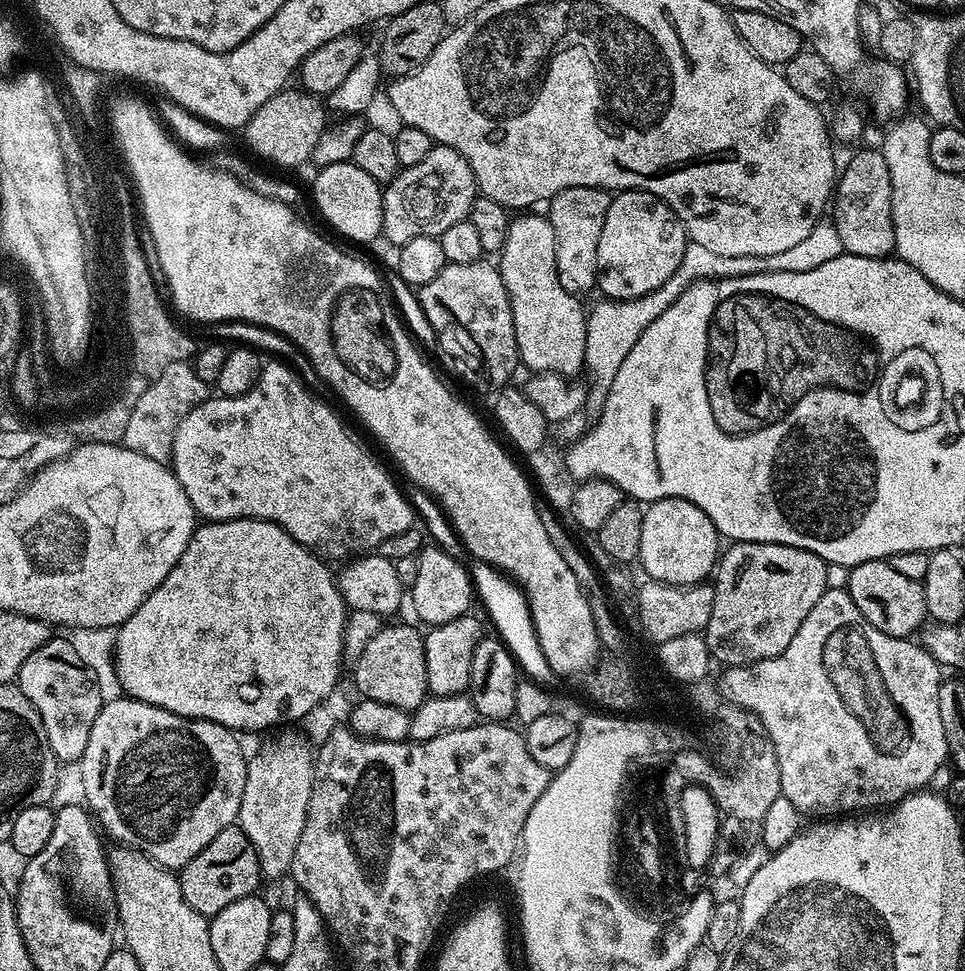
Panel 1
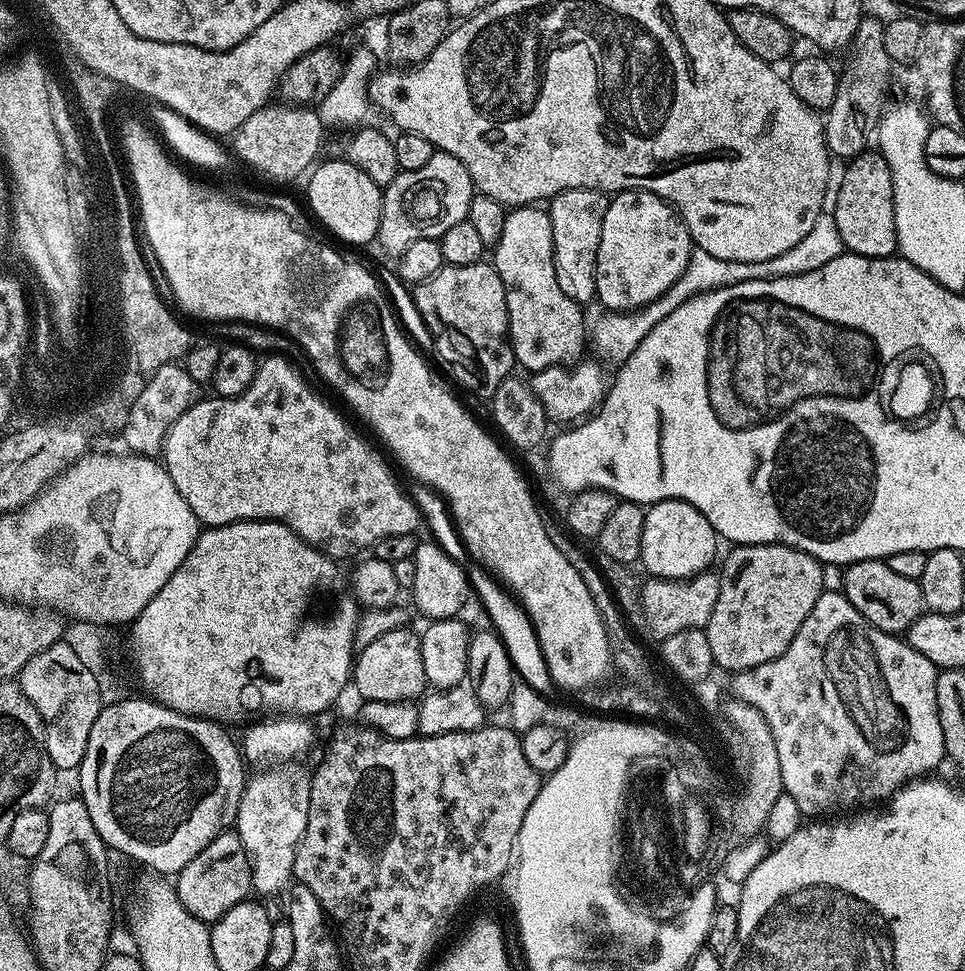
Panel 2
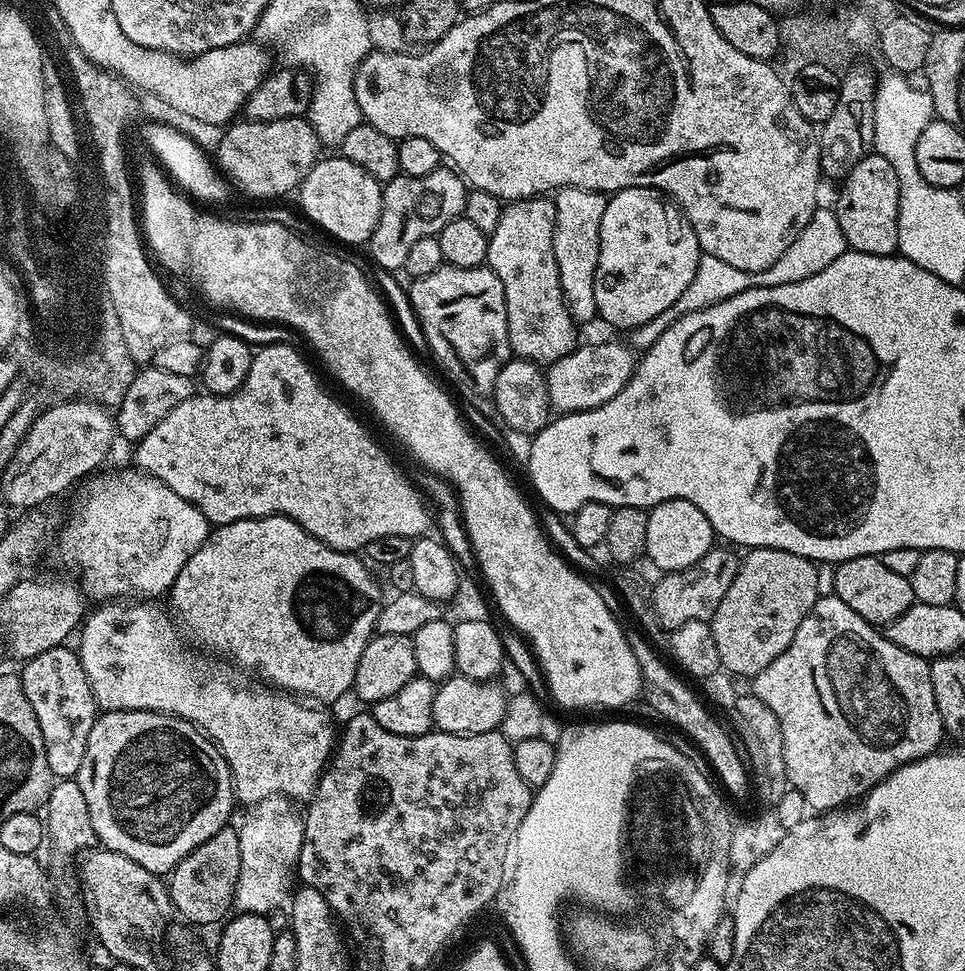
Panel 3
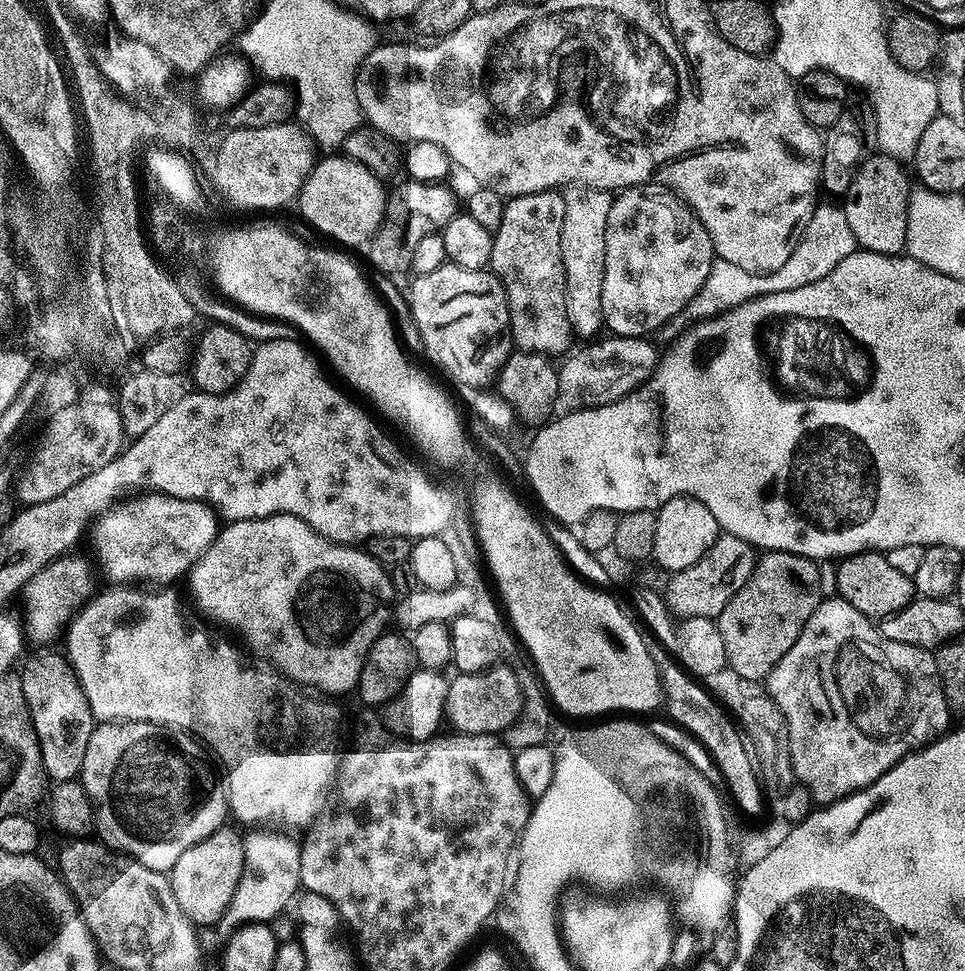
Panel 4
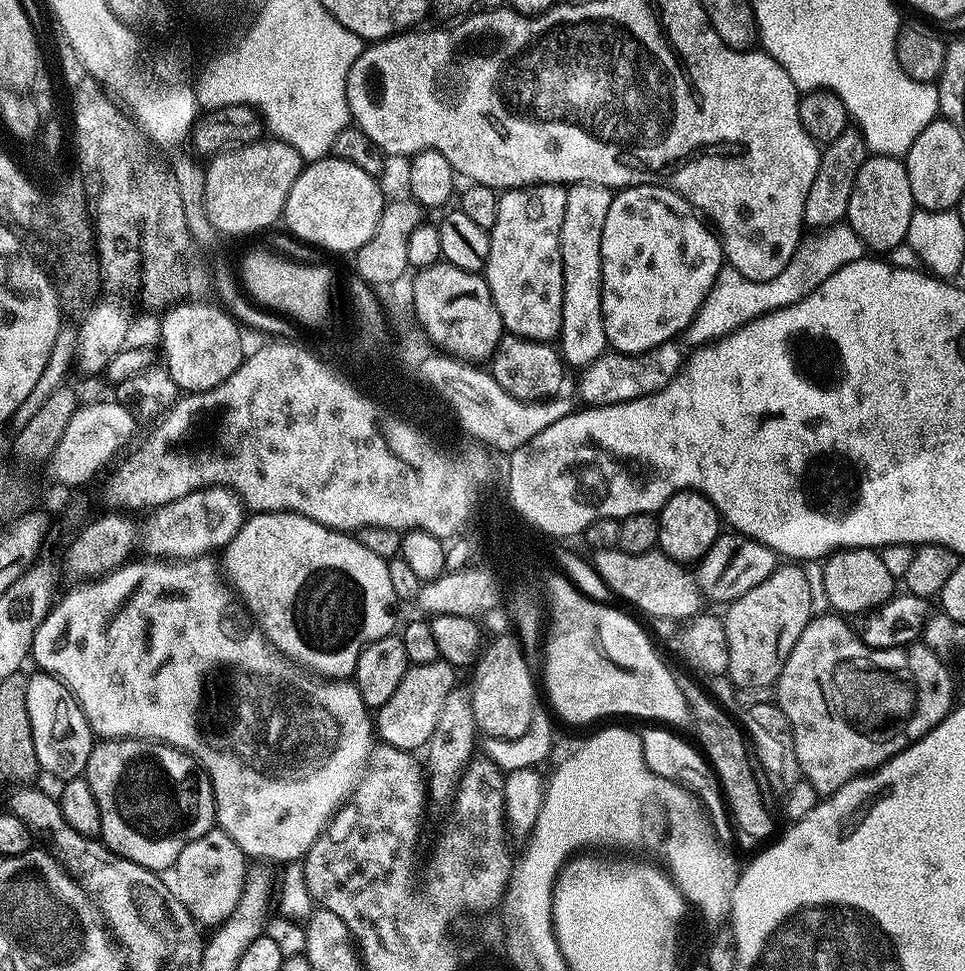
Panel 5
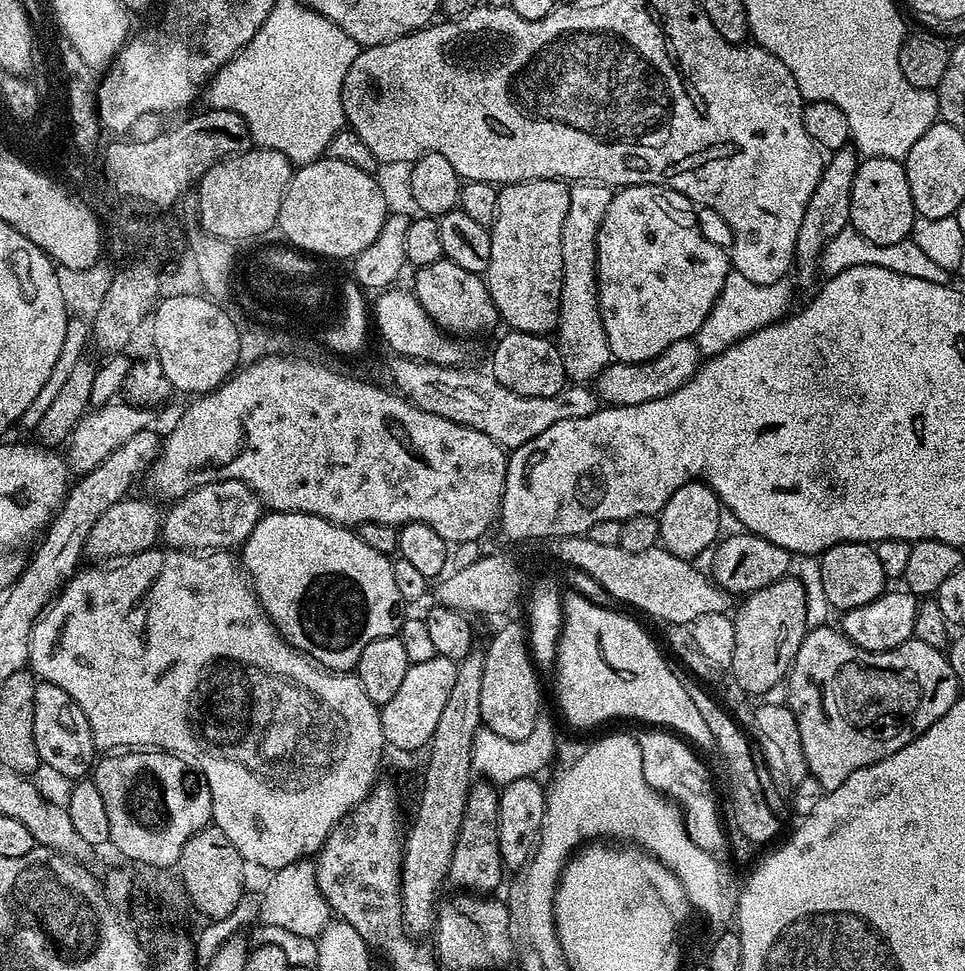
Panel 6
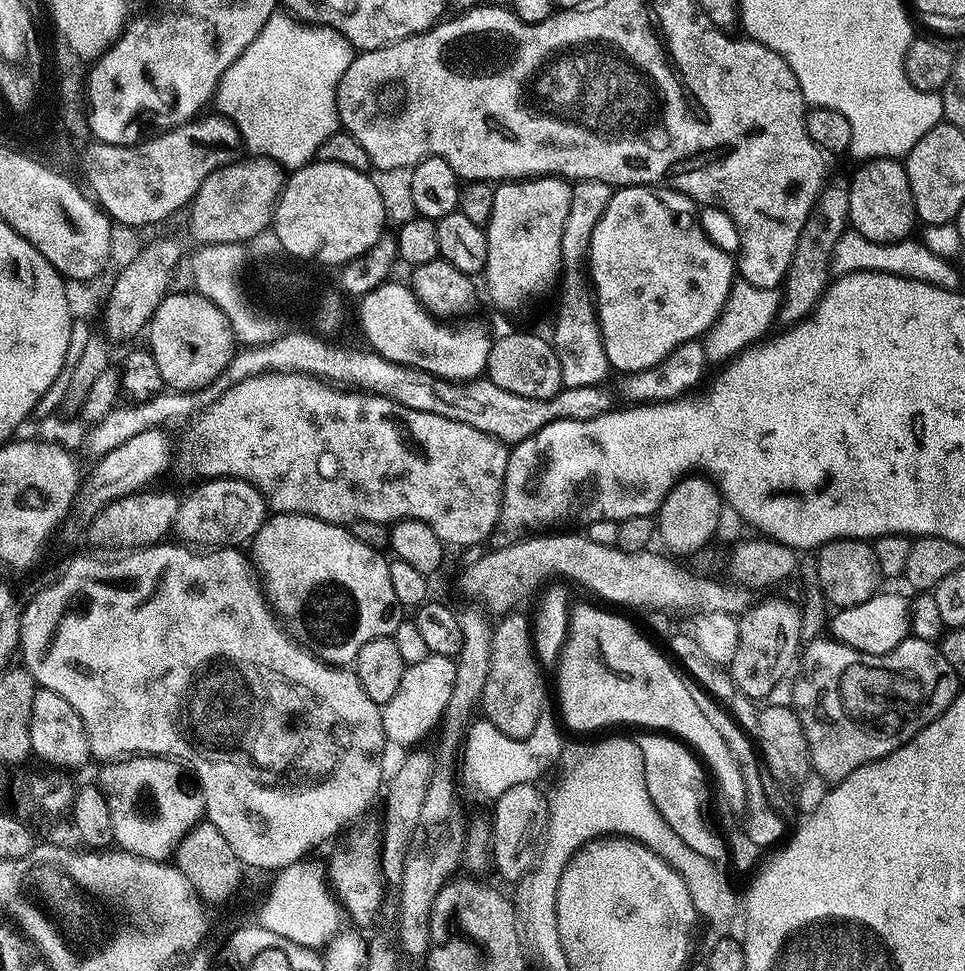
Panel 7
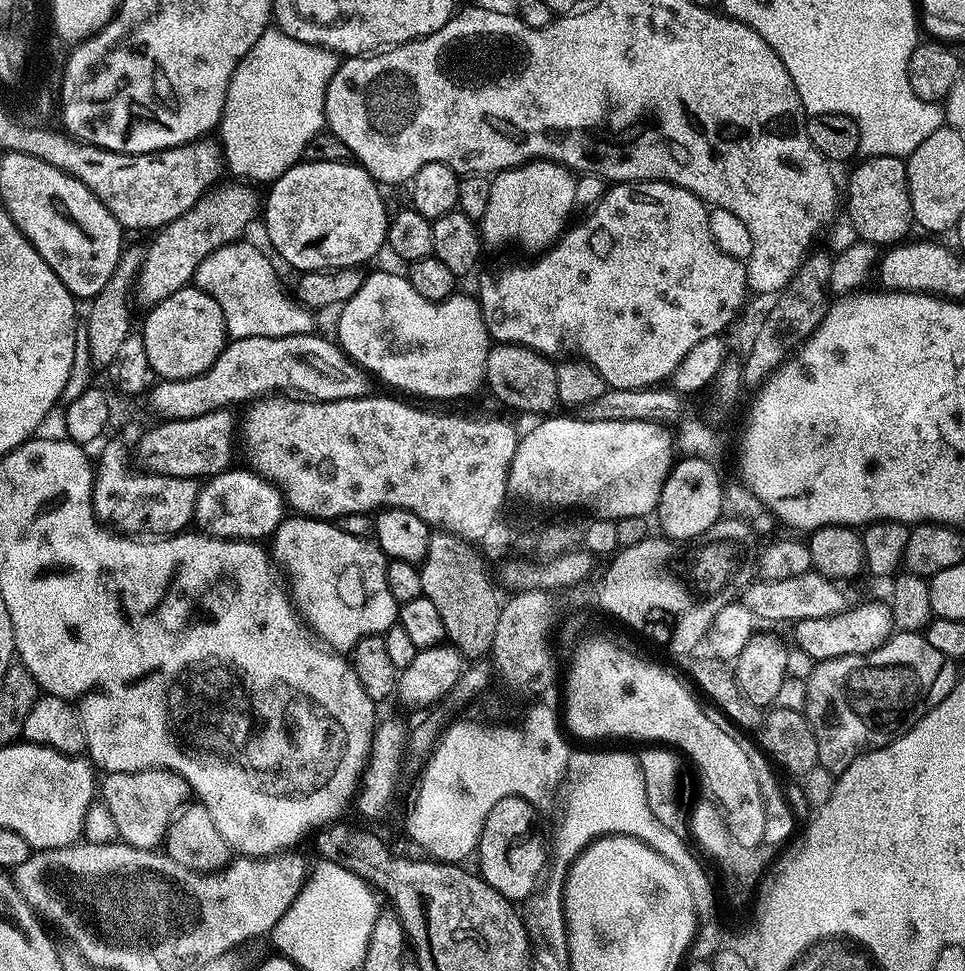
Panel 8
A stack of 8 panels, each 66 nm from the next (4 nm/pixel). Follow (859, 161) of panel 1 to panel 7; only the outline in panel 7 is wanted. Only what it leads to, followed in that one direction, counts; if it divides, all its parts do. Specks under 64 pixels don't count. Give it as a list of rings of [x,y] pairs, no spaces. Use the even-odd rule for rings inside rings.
[[[872,158],[861,164],[852,176],[852,184],[847,185],[851,227],[879,244],[905,239],[916,220],[916,207],[903,163],[896,158]]]

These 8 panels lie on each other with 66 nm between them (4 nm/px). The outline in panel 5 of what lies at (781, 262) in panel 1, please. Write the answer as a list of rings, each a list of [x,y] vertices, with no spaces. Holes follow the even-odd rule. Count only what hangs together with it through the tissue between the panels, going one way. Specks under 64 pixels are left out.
[[[847,222],[830,224],[827,228],[813,231],[808,235],[801,239],[782,274],[774,274],[774,278],[769,280],[751,280],[737,268],[731,266],[721,268],[710,294],[706,294],[702,306],[686,329],[686,337],[688,336],[692,346],[708,344],[722,336],[728,336],[746,322],[762,314],[785,308],[806,298],[815,288],[822,286],[822,282],[830,278],[830,274],[842,270],[842,266],[850,266],[850,262],[865,259],[864,243]]]

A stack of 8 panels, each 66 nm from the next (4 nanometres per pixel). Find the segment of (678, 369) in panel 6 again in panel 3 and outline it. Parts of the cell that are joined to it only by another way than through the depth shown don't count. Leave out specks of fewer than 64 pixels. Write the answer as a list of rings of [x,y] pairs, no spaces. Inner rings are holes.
[[[612,340],[605,344],[581,343],[561,360],[547,365],[548,397],[553,409],[560,414],[588,412],[592,408],[601,408],[614,398],[614,394],[621,392],[630,382],[638,363],[637,353],[624,344],[615,344]]]

